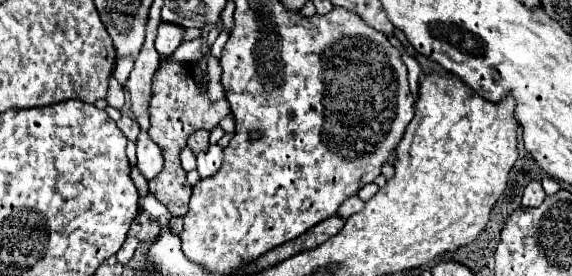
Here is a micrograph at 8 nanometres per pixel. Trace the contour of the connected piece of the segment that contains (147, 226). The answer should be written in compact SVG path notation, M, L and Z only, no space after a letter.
M140 212L130 228L130 236L136 236L138 240L150 240L150 242L158 238L158 232L160 232L158 222L146 216L146 212Z

